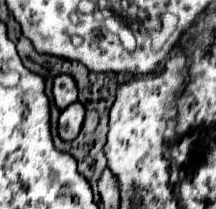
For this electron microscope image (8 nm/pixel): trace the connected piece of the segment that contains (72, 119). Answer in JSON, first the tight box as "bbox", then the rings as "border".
{"bbox":[58,102,84,142],"border":[[[80,102],[70,104],[58,118],[58,136],[64,142],[70,142],[78,136],[80,128],[82,128],[82,120],[84,120],[84,106]]]}

